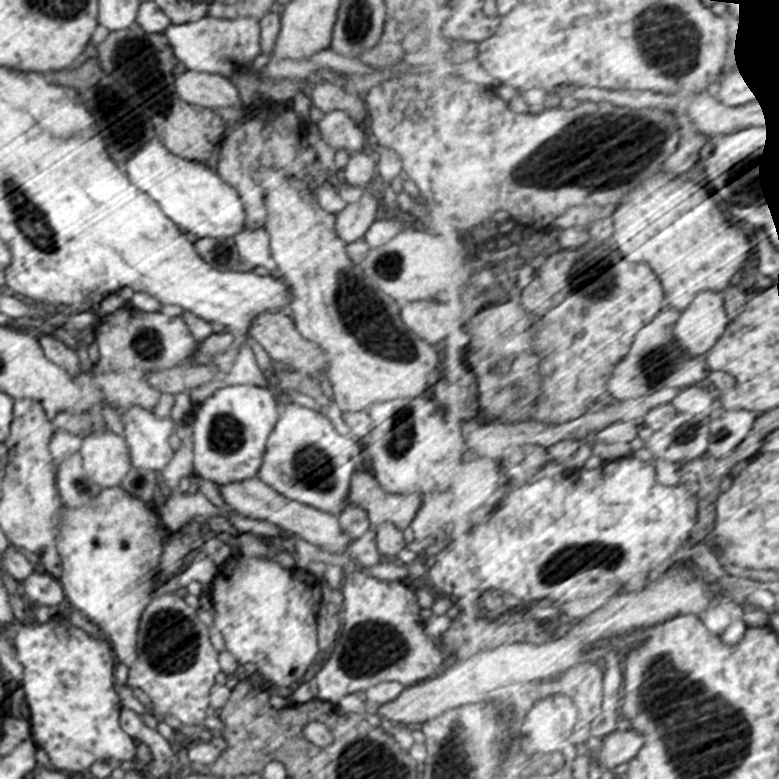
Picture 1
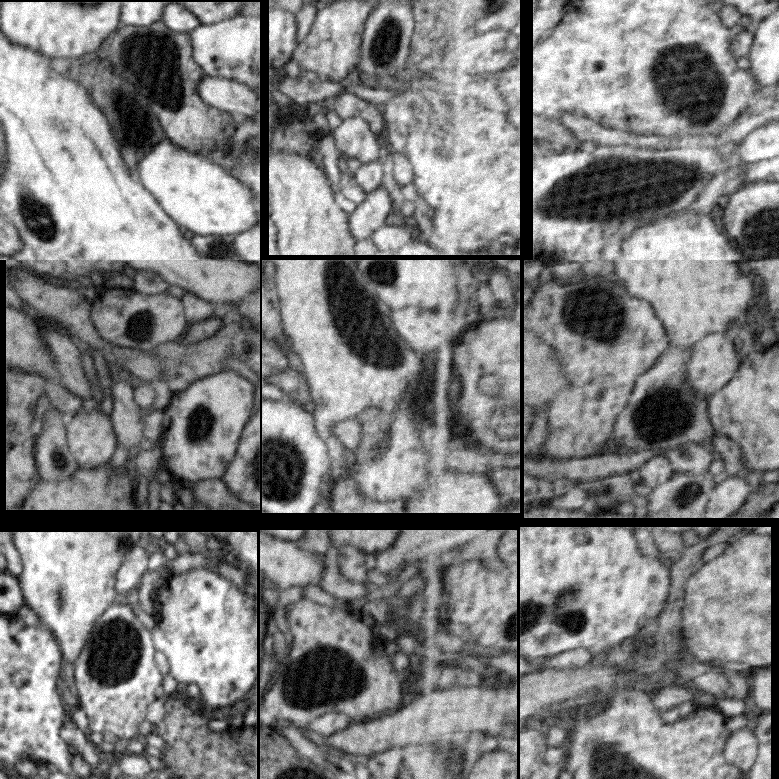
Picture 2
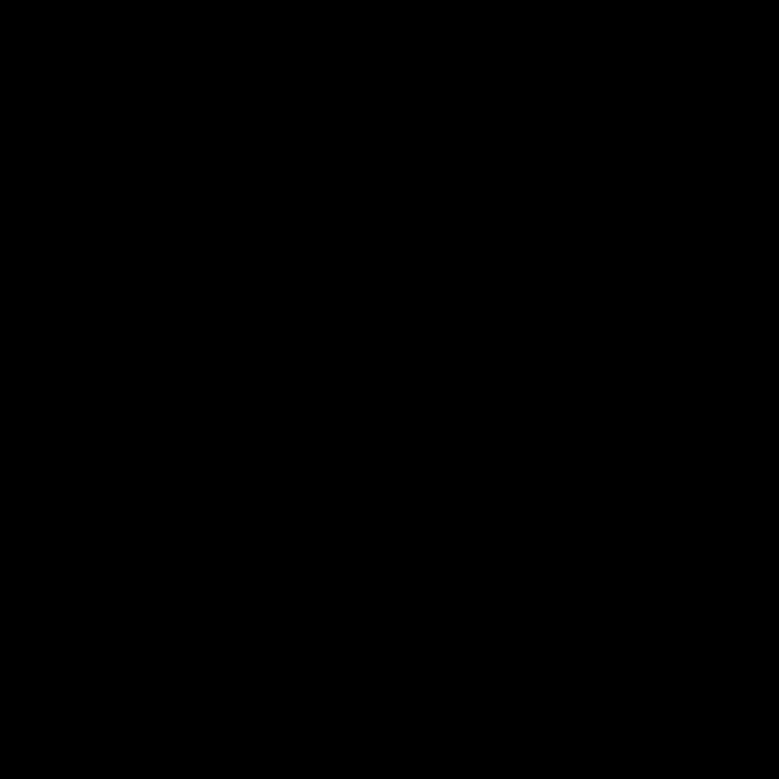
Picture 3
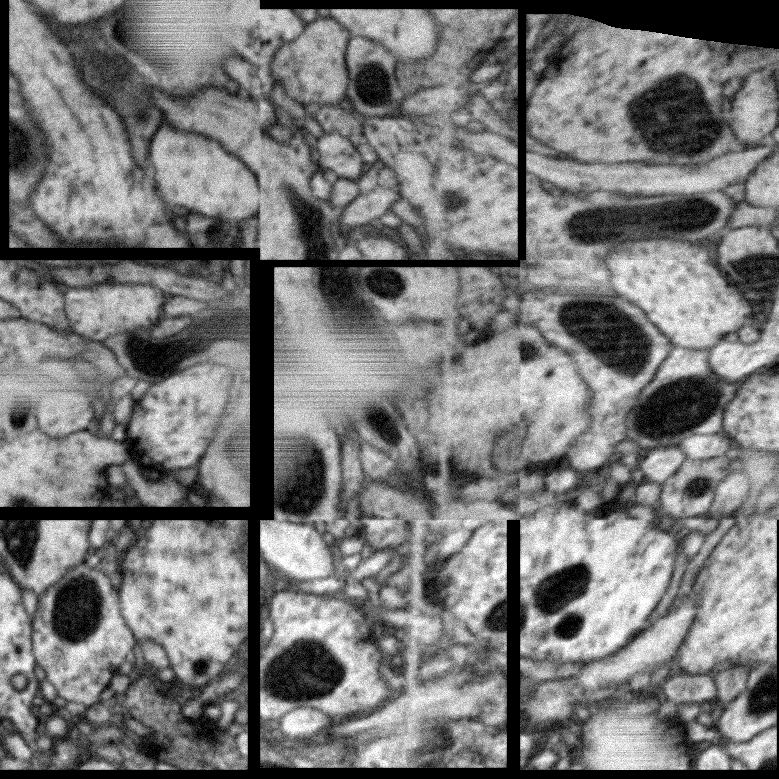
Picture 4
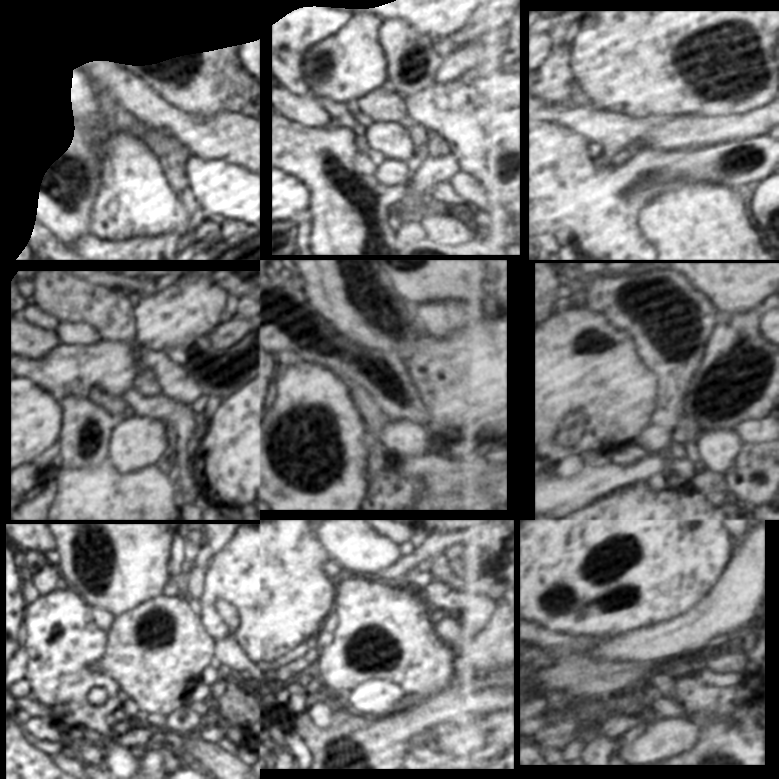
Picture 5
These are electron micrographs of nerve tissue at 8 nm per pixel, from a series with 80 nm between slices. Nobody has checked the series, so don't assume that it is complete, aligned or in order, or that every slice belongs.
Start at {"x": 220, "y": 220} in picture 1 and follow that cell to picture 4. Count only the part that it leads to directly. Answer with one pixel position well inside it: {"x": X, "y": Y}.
{"x": 191, "y": 170}

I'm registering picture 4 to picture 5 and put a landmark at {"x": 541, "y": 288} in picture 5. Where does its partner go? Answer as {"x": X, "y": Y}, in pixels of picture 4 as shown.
{"x": 492, "y": 298}

